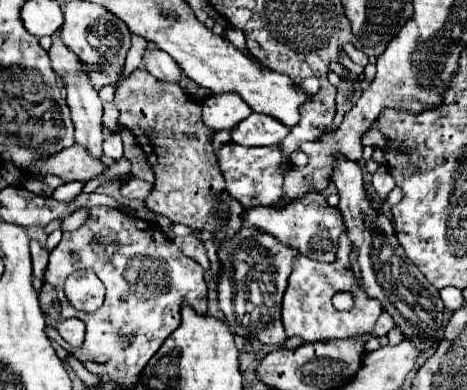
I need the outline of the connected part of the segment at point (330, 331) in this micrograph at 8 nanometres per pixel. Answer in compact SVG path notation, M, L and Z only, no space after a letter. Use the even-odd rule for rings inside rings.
M341 233L339 237L339 249L337 249L337 261L333 263L321 263L307 259L305 255L297 255L293 273L289 277L289 285L283 297L283 327L289 337L297 335L303 341L327 341L327 339L337 339L337 337L369 337L371 331L375 329L375 321L383 311L383 305L369 297L357 283L353 269L351 269L351 239L349 233ZM337 291L351 291L355 297L355 305L349 311L337 311L331 303L331 297Z

